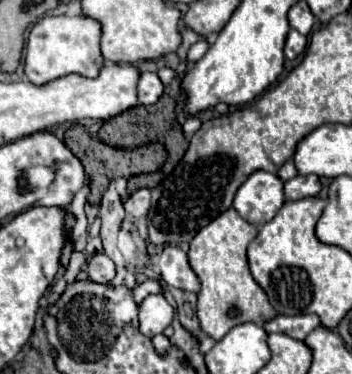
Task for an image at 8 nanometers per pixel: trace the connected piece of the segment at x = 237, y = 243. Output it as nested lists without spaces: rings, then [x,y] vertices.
[[[229,208],[225,214],[201,228],[189,244],[189,264],[201,280],[201,292],[197,294],[197,316],[201,330],[215,340],[221,340],[237,324],[263,324],[277,314],[267,300],[265,290],[261,290],[247,266],[247,246],[255,236],[257,228],[245,222],[237,210]]]

